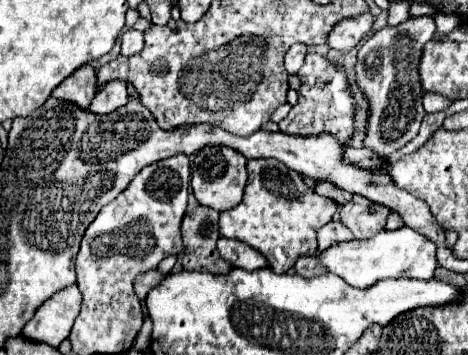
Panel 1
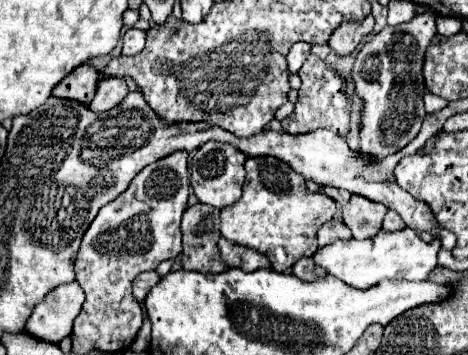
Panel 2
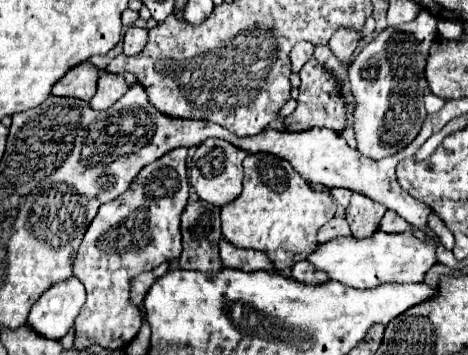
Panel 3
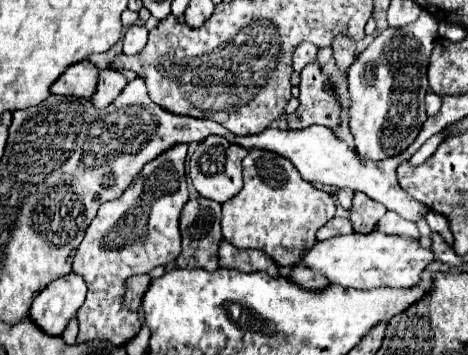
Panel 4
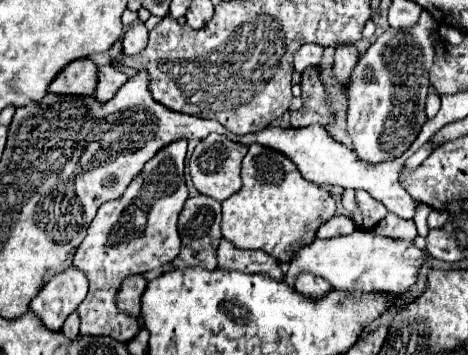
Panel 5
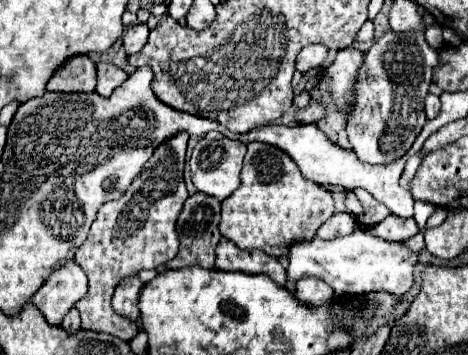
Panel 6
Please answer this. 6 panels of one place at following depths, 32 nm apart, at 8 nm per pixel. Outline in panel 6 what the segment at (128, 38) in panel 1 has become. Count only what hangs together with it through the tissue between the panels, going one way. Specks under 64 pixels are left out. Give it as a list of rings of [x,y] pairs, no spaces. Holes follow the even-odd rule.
[[[134,24],[134,26],[130,26],[128,30],[126,30],[126,34],[124,34],[124,50],[126,50],[126,54],[138,54],[142,48],[144,48],[144,44],[148,42],[148,26],[146,24]]]

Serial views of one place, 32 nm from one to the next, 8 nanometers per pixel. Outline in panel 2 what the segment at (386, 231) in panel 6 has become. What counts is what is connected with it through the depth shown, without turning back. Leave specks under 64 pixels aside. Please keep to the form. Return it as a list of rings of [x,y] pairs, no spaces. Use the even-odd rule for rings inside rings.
[[[388,210],[388,214],[386,214],[386,218],[384,218],[384,230],[388,230],[388,232],[392,232],[392,230],[400,230],[400,228],[404,228],[406,224],[404,224],[404,220],[398,216],[398,214],[394,214],[392,210]]]

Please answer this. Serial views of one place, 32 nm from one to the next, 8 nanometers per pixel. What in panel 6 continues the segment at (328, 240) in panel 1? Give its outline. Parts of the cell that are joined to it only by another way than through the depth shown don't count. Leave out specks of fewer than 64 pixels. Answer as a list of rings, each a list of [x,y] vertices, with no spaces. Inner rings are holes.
[[[344,212],[334,214],[330,220],[324,222],[322,228],[318,228],[320,238],[338,238],[338,236],[348,236],[356,228],[356,218]]]

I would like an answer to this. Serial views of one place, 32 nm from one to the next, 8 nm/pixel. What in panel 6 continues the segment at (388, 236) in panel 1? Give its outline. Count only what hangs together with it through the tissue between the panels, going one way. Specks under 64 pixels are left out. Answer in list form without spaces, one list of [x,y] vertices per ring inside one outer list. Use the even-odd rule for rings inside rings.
[[[356,228],[350,236],[344,238],[334,238],[334,240],[322,240],[322,238],[314,238],[312,242],[298,242],[290,248],[290,256],[288,256],[288,288],[294,286],[294,282],[302,276],[314,276],[314,278],[322,278],[324,282],[328,282],[334,292],[340,294],[366,294],[366,292],[390,292],[396,296],[402,296],[410,290],[410,286],[414,284],[414,266],[418,264],[418,254],[416,250],[406,248],[402,242],[388,242],[382,238],[372,236],[368,230],[364,228]]]

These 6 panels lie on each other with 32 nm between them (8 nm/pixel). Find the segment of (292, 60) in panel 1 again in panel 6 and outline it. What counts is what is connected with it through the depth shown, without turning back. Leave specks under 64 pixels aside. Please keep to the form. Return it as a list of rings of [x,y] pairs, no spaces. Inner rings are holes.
[[[306,44],[296,56],[296,70],[304,74],[312,68],[318,68],[324,62],[326,52],[328,52],[328,48],[322,44]]]

